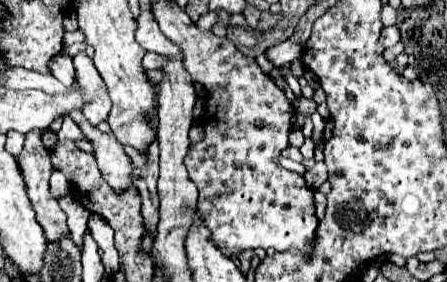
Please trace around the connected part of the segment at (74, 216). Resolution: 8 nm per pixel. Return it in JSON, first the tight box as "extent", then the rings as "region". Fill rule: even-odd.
{"extent":[58,196,90,252],"region":[[[72,196],[61,197],[58,203],[68,216],[68,226],[70,226],[70,234],[74,238],[74,244],[82,252],[82,242],[84,242],[84,232],[86,232],[86,222],[90,218],[90,212],[80,202],[76,202]]]}

